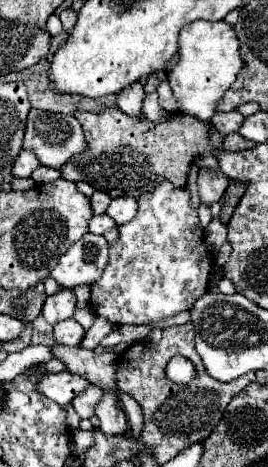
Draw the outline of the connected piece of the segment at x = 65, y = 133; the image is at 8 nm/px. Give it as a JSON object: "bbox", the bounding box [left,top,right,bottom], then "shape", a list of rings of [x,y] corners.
{"bbox":[23,108,85,168],"shape":[[[31,108],[29,110],[29,118],[27,118],[27,128],[25,128],[25,138],[23,138],[23,150],[33,152],[43,166],[59,168],[73,154],[79,154],[79,152],[85,150],[83,128],[81,128],[81,124],[77,122],[75,116],[51,114],[51,112],[43,112],[43,110]]]}

